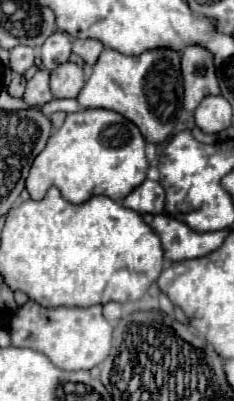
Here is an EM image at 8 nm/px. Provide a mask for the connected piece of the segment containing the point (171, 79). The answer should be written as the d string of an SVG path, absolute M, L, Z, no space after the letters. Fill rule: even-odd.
M103 49L93 65L91 77L77 97L79 105L81 109L103 107L117 111L137 123L149 143L161 143L175 127L175 113L179 107L177 87L183 85L179 63L181 55L175 49L149 49L135 57L127 57L115 49Z

